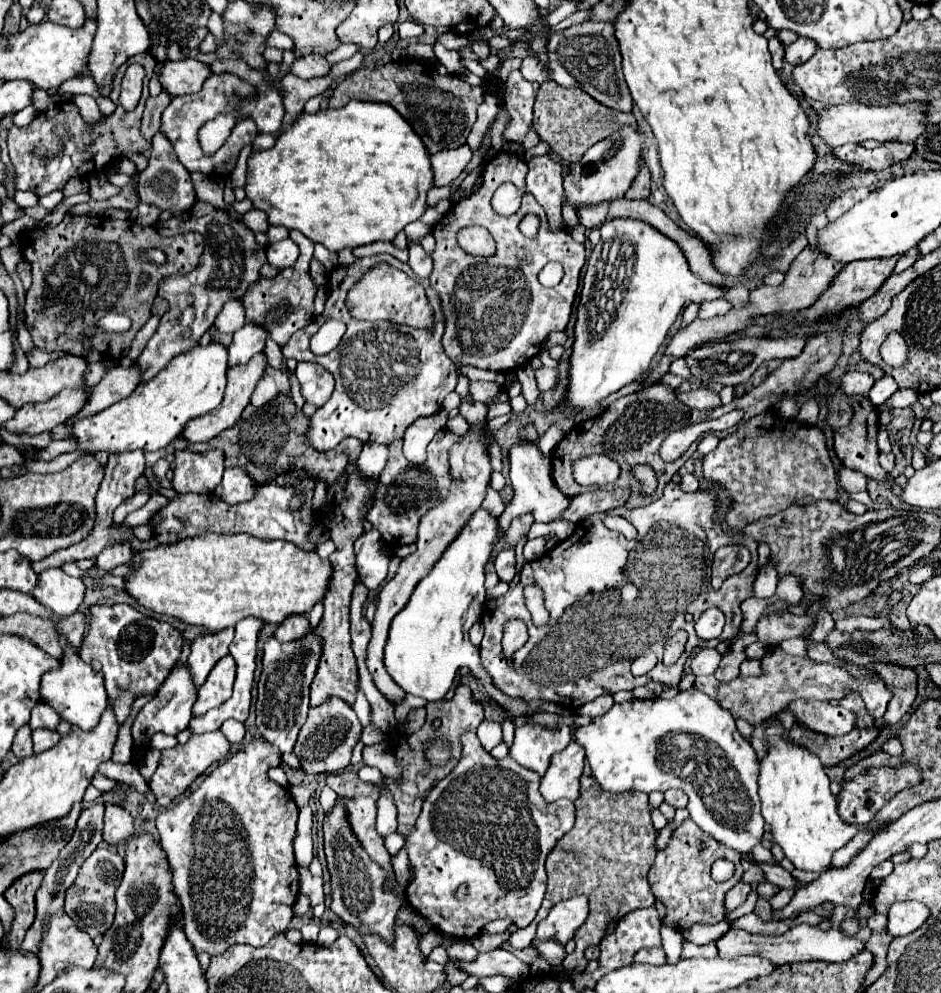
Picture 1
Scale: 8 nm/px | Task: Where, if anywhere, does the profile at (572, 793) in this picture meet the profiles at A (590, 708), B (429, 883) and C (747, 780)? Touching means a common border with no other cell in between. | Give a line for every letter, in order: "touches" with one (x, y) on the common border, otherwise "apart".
A: apart
B: touches (551, 801)
C: touches (582, 749)

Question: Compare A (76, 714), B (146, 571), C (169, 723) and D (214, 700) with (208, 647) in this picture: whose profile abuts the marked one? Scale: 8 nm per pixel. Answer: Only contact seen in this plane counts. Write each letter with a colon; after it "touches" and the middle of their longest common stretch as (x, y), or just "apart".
A: apart
B: touches (222, 630)
C: touches (191, 676)
D: touches (212, 668)

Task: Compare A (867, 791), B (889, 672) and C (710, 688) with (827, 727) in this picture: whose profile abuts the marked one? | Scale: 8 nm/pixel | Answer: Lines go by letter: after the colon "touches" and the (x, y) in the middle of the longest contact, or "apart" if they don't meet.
A: apart
B: apart
C: touches (806, 699)

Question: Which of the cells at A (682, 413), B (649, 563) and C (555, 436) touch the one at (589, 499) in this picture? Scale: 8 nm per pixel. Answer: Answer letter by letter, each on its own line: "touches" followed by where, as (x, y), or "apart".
A: touches (622, 488)
B: touches (595, 513)
C: apart

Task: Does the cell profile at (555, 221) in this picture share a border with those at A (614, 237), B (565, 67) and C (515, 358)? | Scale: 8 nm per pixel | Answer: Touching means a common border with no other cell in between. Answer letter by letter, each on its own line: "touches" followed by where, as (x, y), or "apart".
A: apart
B: apart
C: touches (539, 203)

